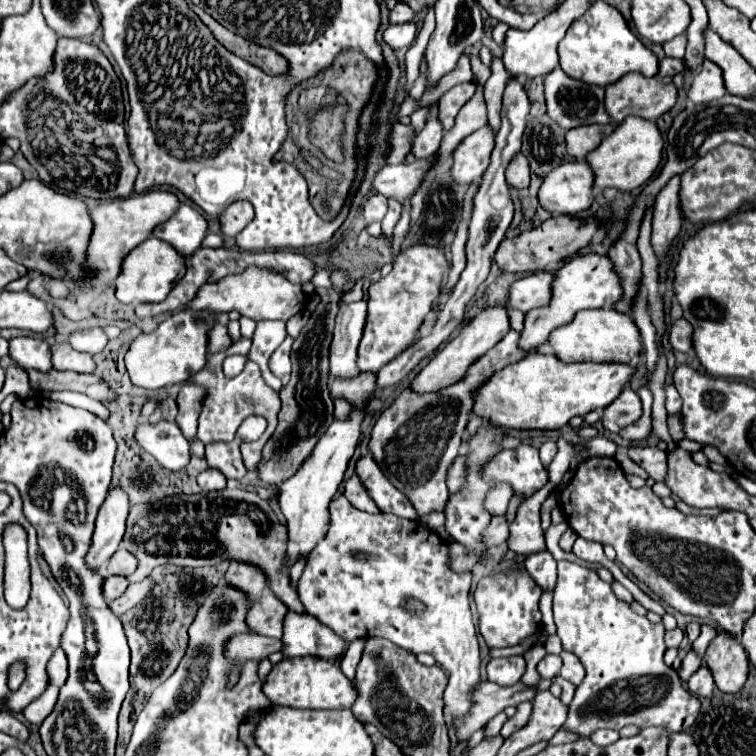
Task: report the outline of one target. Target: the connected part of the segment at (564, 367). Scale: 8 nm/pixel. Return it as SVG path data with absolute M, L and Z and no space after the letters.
M551 352L527 354L491 376L475 396L473 414L489 418L503 428L557 430L573 416L585 416L591 410L607 408L609 402L619 398L633 374L635 368L629 364L565 364Z

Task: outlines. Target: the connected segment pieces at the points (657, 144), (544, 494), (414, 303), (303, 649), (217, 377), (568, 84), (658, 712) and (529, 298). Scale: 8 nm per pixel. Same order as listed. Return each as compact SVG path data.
M637 116L625 118L593 152L587 154L587 162L595 176L595 188L617 188L621 192L631 192L645 184L661 162L663 138L655 122L641 120Z
M549 482L519 506L517 516L511 522L511 536L509 536L509 548L515 550L517 554L529 556L533 552L545 550L545 536L539 524L539 508L553 494L553 490L555 484Z
M411 246L397 256L393 270L385 278L369 286L367 322L359 344L359 360L357 360L361 372L375 374L381 366L389 364L405 348L417 342L417 332L441 294L441 280L447 266L449 262L439 248Z
M289 612L285 616L285 656L319 656L319 658L343 658L347 642L331 628L321 624L307 612Z
M241 338L237 344L233 344L229 350L223 350L223 352L217 352L217 354L211 354L207 356L207 364L197 372L197 376L193 376L189 382L201 386L205 390L205 396L201 400L201 416L199 416L199 434L197 438L203 442L203 444L209 444L209 442L215 442L215 440L223 440L223 442L229 442L233 440L233 434L237 432L237 428L241 426L241 422L251 416L251 414L257 414L257 416L263 416L267 420L267 430L263 432L263 436L257 440L257 442L245 442L241 444L241 454L243 454L243 462L247 466L247 470L255 470L259 458L261 458L261 448L263 444L269 440L269 436L273 434L275 426L277 426L277 414L279 414L279 394L269 388L261 376L261 370L257 368L257 364L249 362L245 364L243 372L235 378L227 378L223 374L223 360L225 356L231 356L231 354L241 354L241 356L247 356L251 348L251 340L247 338Z
M555 68L545 76L545 100L547 100L547 114L555 120L563 130L571 130L585 124L611 124L611 116L603 104L603 88L589 86L581 80L567 76L561 68Z
M559 562L559 578L553 594L553 616L555 616L557 636L563 642L563 650L573 652L581 660L587 672L587 676L575 690L575 696L569 704L569 716L563 728L579 736L591 736L599 728L621 730L627 724L635 724L639 728L663 726L669 732L687 732L693 726L693 722L699 716L701 702L697 696L689 694L683 688L677 670L669 668L663 662L663 652L665 652L663 624L653 624L647 618L637 616L627 602L615 596L611 586L603 582L597 576L597 572L581 568L571 562Z
M533 272L511 286L509 306L519 308L521 312L529 312L533 308L549 306L553 296L553 280L551 272Z

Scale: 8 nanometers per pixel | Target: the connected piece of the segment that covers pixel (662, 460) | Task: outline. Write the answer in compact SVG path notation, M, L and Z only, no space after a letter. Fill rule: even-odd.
M635 446L629 448L629 458L637 462L649 478L655 482L665 482L667 478L667 454L655 446Z

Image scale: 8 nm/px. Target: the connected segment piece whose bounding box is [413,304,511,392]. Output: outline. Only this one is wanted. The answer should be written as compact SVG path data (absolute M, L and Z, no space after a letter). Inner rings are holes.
M507 304L503 306L489 306L485 308L483 312L479 312L475 318L471 318L463 328L461 332L451 340L447 342L433 358L431 362L419 372L419 376L413 380L413 390L415 392L433 392L433 390L439 390L439 388L445 388L457 380L461 380L469 368L469 364L473 360L477 360L479 356L483 356L487 350L491 350L509 330L511 330L511 324L509 324L509 314L507 314Z

